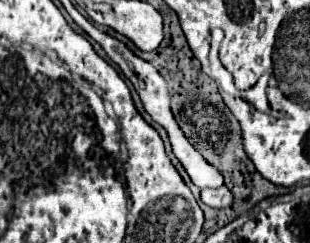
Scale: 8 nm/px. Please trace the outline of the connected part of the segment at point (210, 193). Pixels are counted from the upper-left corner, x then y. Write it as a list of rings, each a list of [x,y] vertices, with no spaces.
[[[225,185],[220,188],[202,188],[200,192],[200,198],[204,204],[212,206],[212,208],[230,208],[234,204],[233,194],[230,192],[230,188],[226,188]]]

